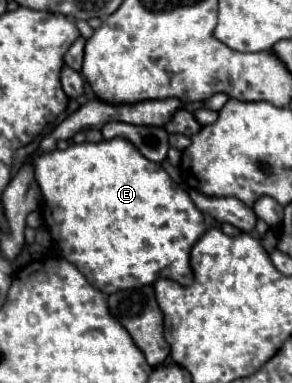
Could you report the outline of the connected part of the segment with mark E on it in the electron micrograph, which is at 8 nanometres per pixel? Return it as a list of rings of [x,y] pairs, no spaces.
[[[115,137],[99,143],[71,143],[65,151],[57,149],[35,157],[33,163],[35,179],[49,213],[47,223],[51,235],[63,249],[63,257],[71,261],[95,289],[111,295],[123,289],[153,285],[157,279],[173,279],[181,285],[193,283],[189,259],[193,245],[207,231],[203,213],[195,207],[189,193],[179,185],[175,191],[167,171],[159,163],[147,161],[131,141]]]

